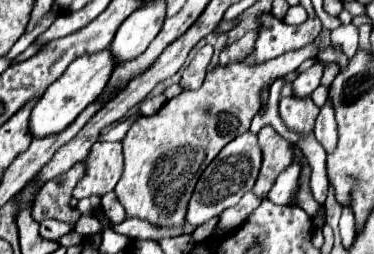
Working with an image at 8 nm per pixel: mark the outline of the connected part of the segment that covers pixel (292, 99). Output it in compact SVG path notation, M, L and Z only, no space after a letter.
M288 96L280 100L280 118L284 126L298 134L310 134L314 128L314 120L318 116L318 106L312 98L298 100L296 96Z

